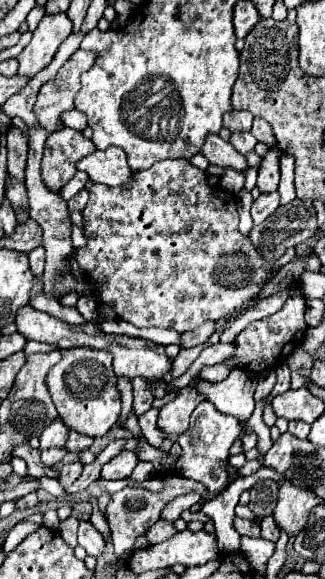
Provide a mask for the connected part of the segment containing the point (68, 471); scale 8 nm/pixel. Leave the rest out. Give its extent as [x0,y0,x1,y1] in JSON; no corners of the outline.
[59,462,83,488]

